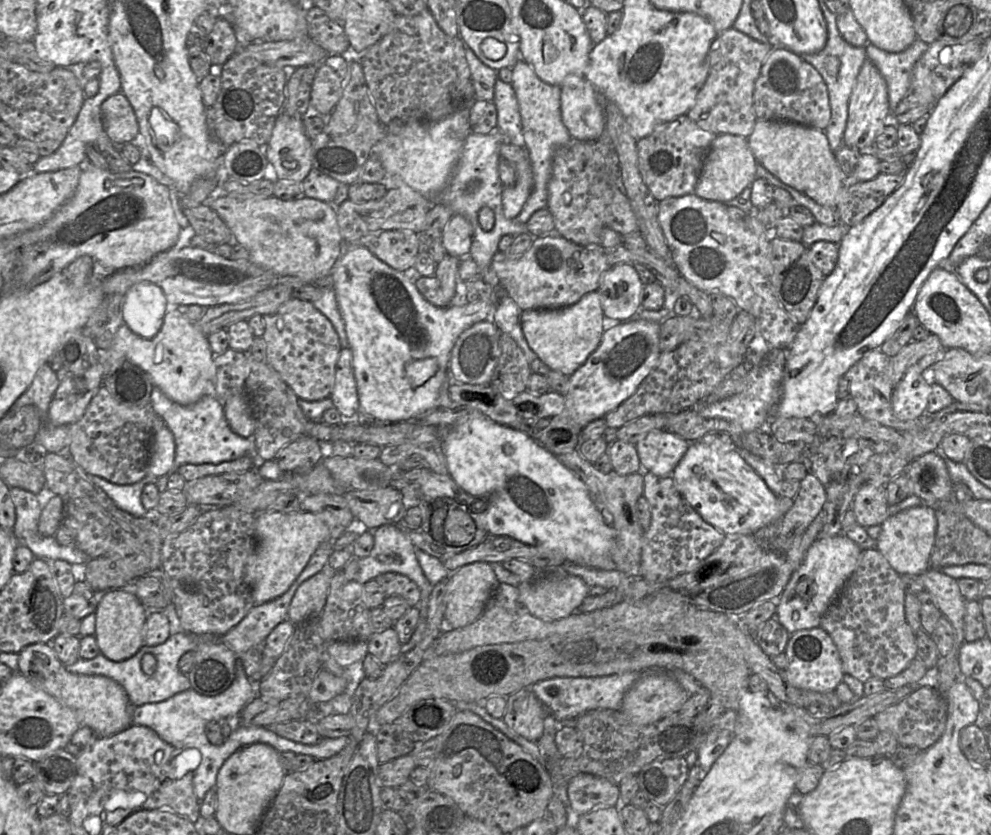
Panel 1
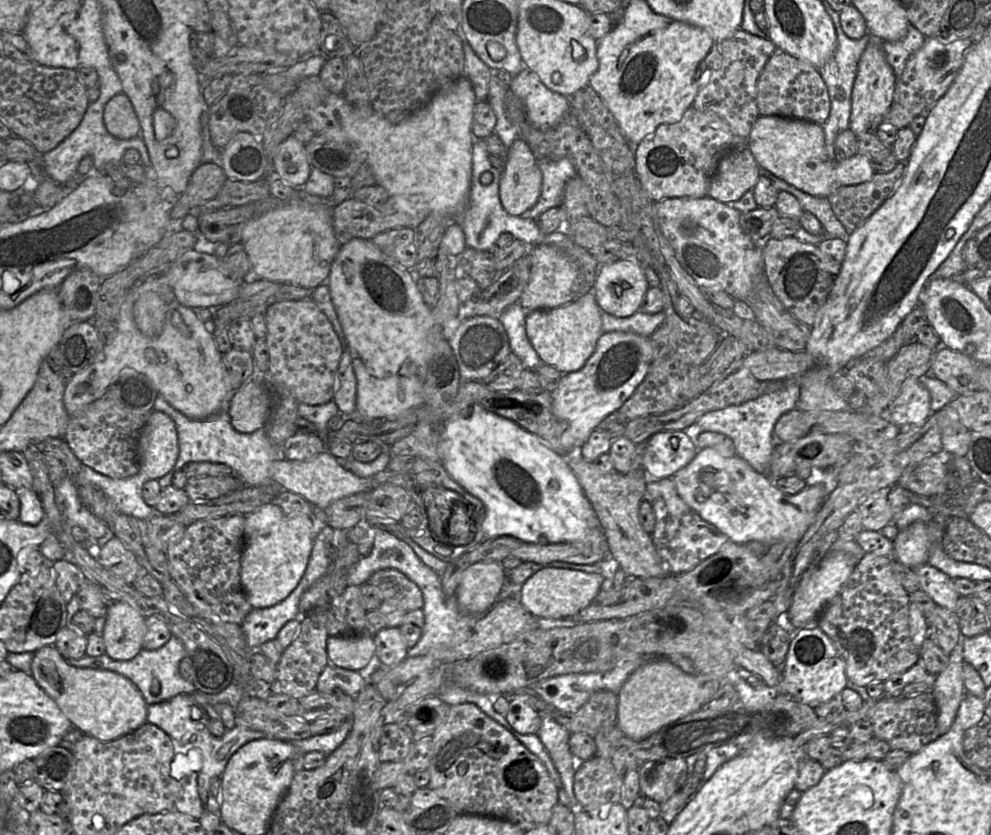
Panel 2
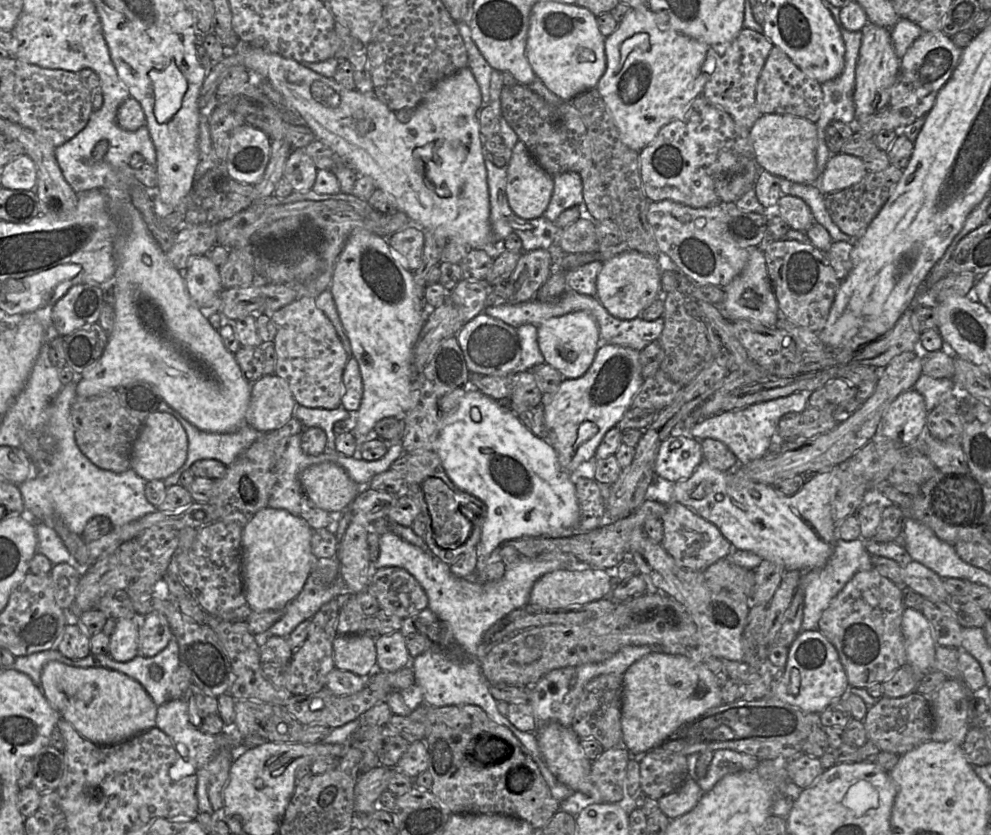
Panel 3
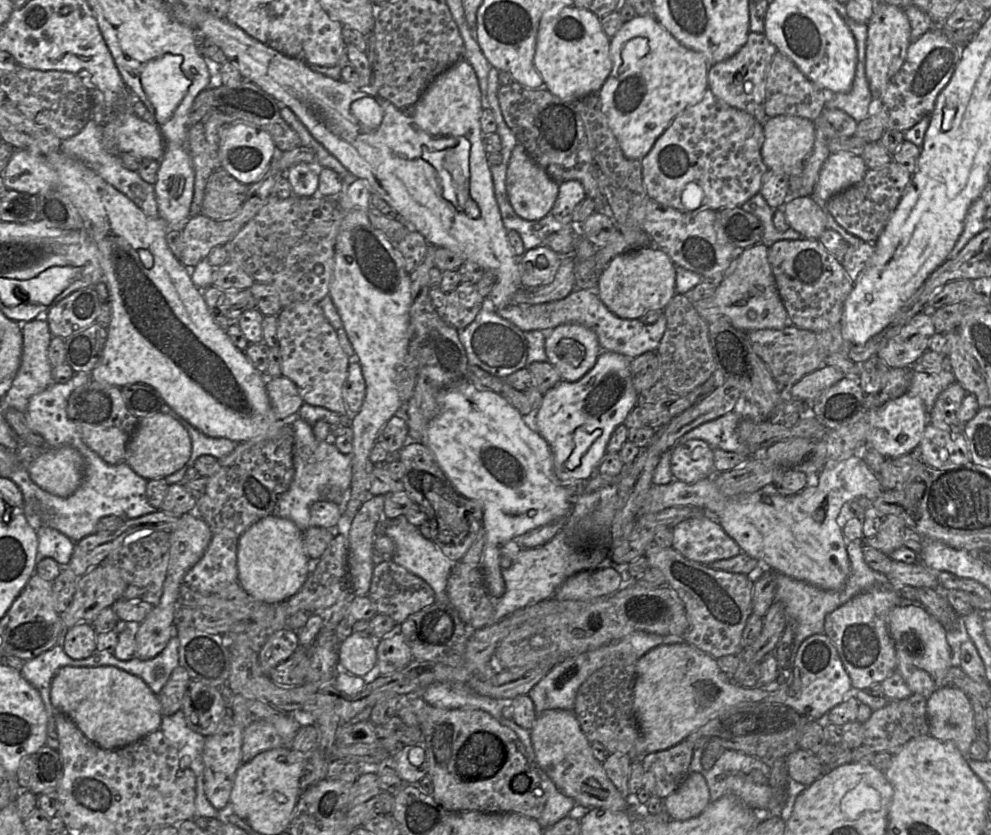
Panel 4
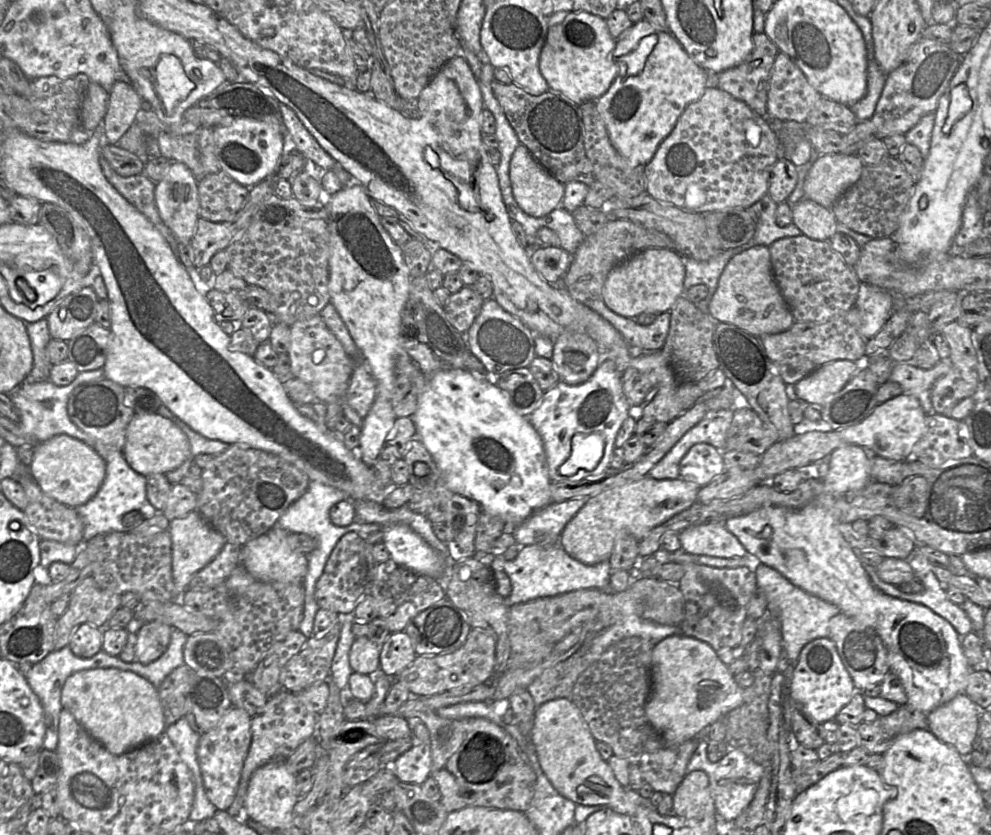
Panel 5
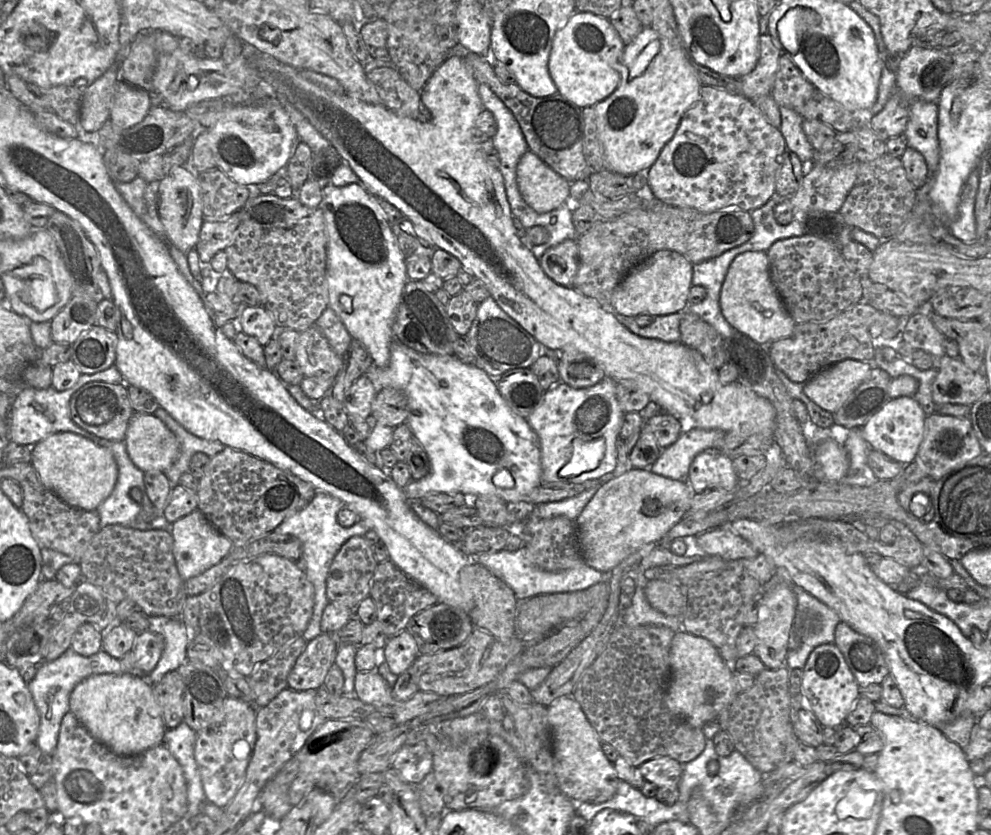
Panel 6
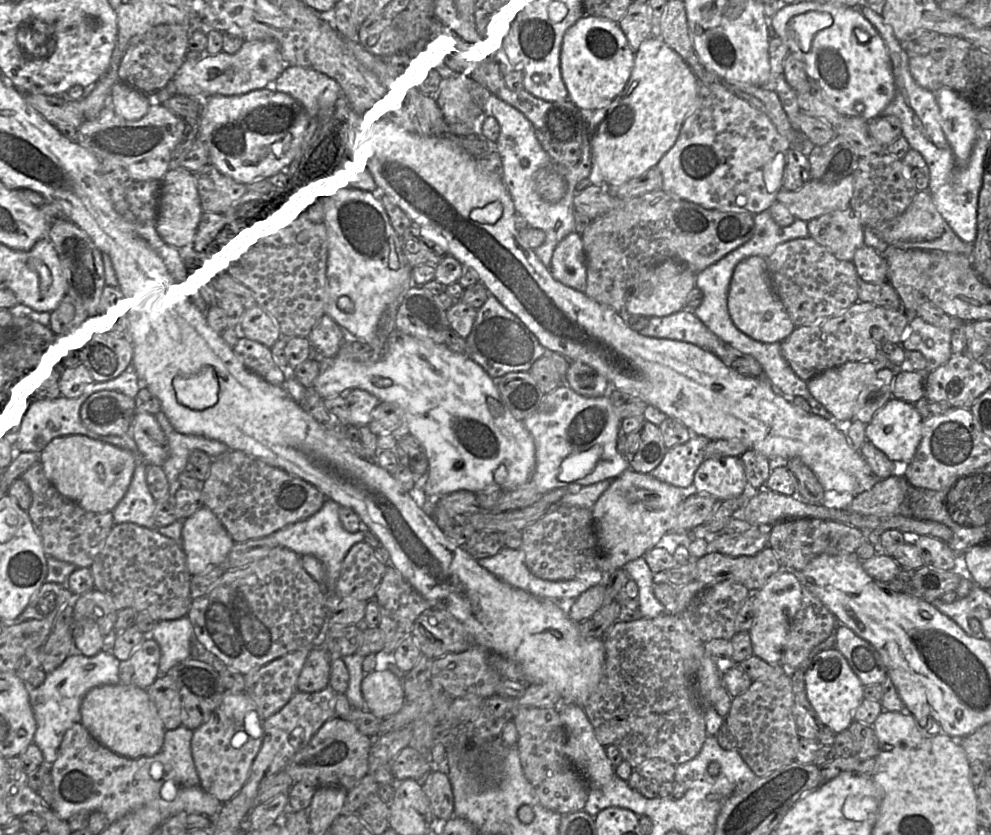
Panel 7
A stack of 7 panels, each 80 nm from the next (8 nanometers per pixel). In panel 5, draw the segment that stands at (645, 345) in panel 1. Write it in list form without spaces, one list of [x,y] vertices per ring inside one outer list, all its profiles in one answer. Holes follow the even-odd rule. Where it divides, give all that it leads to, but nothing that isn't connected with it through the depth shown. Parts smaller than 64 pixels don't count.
[[[604,358],[587,381],[570,385],[560,380],[545,391],[538,408],[527,416],[543,441],[552,483],[581,481],[609,468],[617,433],[630,416],[621,376],[615,362]]]

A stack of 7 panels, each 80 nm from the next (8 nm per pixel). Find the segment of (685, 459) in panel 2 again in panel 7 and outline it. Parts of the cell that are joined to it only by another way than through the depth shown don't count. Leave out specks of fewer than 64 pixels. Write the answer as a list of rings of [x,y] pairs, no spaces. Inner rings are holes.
[[[740,457],[706,458],[694,474],[692,486],[720,501],[741,495],[747,485]]]

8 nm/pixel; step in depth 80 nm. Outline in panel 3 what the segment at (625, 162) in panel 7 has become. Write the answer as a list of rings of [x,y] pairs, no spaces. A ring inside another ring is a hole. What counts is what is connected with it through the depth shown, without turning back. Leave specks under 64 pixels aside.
[[[648,6],[632,9],[617,29],[605,39],[606,70],[596,90],[604,100],[626,146],[640,152],[654,141],[664,125],[684,116],[693,100],[702,94],[707,82],[708,48],[707,44],[699,40],[661,28]]]

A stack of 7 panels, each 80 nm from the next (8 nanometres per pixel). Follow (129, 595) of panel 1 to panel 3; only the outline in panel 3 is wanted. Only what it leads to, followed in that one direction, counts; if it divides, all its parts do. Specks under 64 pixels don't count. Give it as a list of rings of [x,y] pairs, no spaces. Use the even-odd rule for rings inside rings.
[[[117,619],[110,635],[109,655],[118,662],[127,662],[139,655],[140,619]]]

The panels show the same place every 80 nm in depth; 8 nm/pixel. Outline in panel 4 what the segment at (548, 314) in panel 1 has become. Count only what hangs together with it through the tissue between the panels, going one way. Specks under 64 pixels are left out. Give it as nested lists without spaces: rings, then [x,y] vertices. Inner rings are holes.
[[[561,324],[545,340],[547,361],[568,382],[585,376],[602,351],[596,333],[580,324]]]

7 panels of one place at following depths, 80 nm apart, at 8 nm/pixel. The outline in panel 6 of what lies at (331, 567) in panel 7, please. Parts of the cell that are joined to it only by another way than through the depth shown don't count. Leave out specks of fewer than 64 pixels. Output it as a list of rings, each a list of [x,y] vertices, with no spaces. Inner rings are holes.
[[[317,491],[314,498],[303,509],[283,520],[272,532],[279,535],[289,535],[298,538],[302,543],[302,559],[304,573],[314,588],[314,606],[311,619],[303,633],[303,638],[309,642],[321,631],[321,617],[325,607],[329,604],[326,595],[326,579],[333,559],[341,546],[353,536],[364,536],[370,530],[362,520],[353,526],[345,528],[337,521],[337,513],[343,502],[327,493]]]

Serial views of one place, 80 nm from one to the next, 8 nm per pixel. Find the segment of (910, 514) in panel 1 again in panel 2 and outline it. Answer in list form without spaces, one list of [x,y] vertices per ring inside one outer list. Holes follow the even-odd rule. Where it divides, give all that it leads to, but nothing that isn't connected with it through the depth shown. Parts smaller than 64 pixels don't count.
[[[937,522],[912,523],[893,539],[893,559],[911,569],[927,564],[929,550],[933,543],[941,542],[943,530]]]

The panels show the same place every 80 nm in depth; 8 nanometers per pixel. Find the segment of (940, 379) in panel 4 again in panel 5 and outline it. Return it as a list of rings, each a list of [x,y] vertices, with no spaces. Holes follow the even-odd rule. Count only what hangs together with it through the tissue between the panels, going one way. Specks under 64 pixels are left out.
[[[940,360],[931,370],[922,370],[908,363],[896,363],[889,381],[898,383],[903,393],[915,397],[926,415],[933,415],[933,386],[951,367],[950,360]]]

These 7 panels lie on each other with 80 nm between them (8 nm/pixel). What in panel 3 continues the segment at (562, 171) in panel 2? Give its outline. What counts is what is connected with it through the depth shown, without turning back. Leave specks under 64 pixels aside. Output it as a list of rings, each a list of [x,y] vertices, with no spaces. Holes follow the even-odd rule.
[[[565,172],[553,176],[553,193],[543,216],[553,223],[566,209],[584,202],[583,185],[580,175],[576,172]]]

